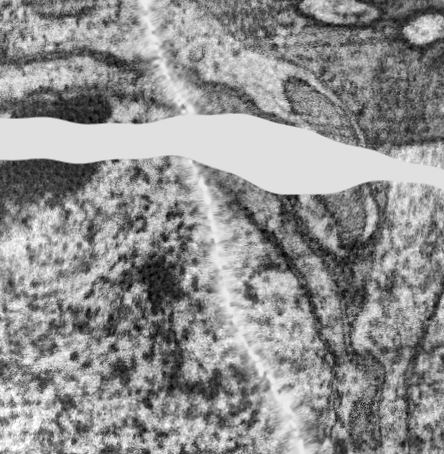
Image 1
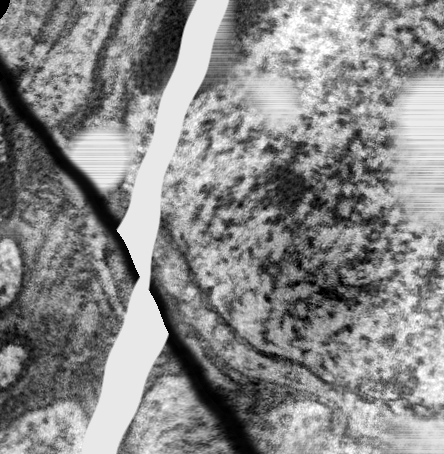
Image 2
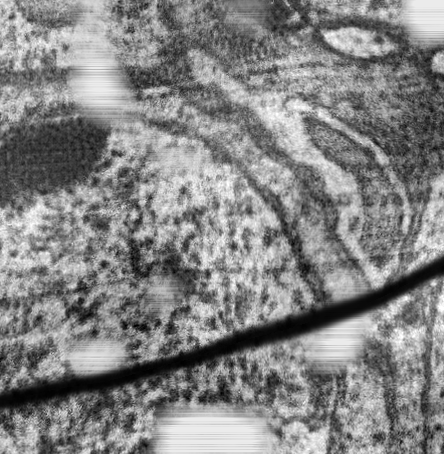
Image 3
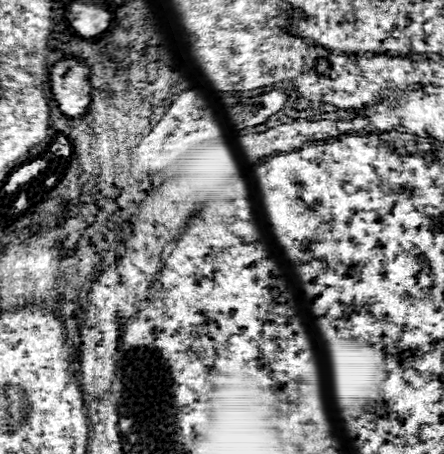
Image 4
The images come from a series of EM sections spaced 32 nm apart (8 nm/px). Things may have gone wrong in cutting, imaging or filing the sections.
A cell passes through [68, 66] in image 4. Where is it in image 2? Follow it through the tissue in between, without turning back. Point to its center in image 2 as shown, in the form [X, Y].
[6, 268]

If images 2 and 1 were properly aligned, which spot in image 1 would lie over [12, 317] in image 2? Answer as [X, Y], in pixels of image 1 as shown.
[394, 27]

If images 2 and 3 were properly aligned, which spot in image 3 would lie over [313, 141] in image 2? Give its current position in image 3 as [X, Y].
[128, 281]

